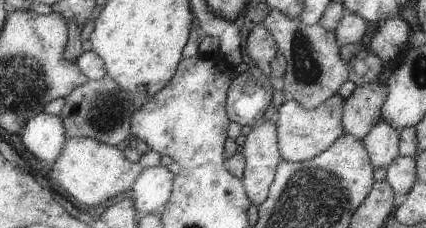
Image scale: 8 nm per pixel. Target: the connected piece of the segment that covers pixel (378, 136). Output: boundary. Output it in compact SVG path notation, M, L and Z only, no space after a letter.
M380 120L368 132L368 136L362 138L364 148L368 152L368 158L370 158L370 164L374 168L386 170L400 156L398 154L398 140L400 140L400 132Z

